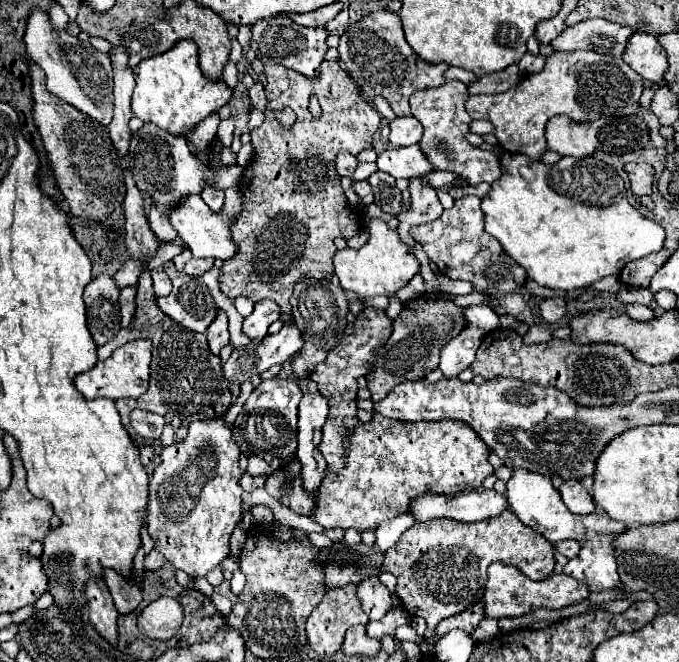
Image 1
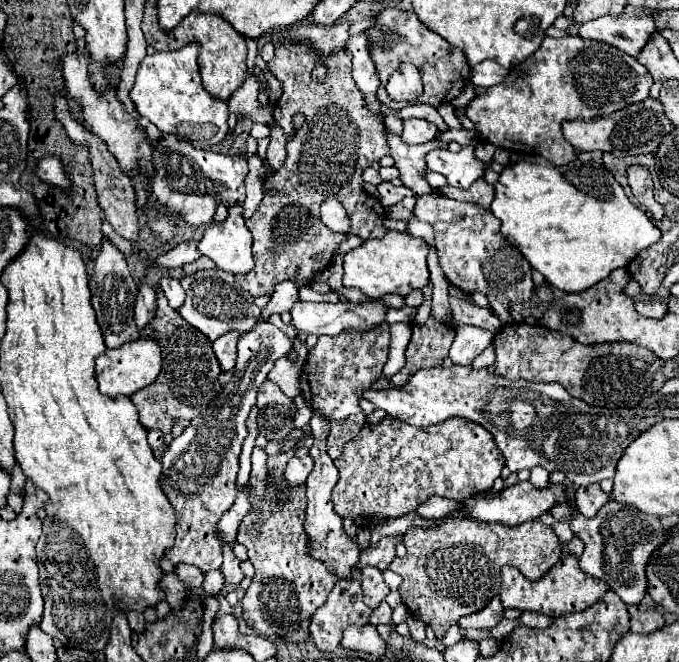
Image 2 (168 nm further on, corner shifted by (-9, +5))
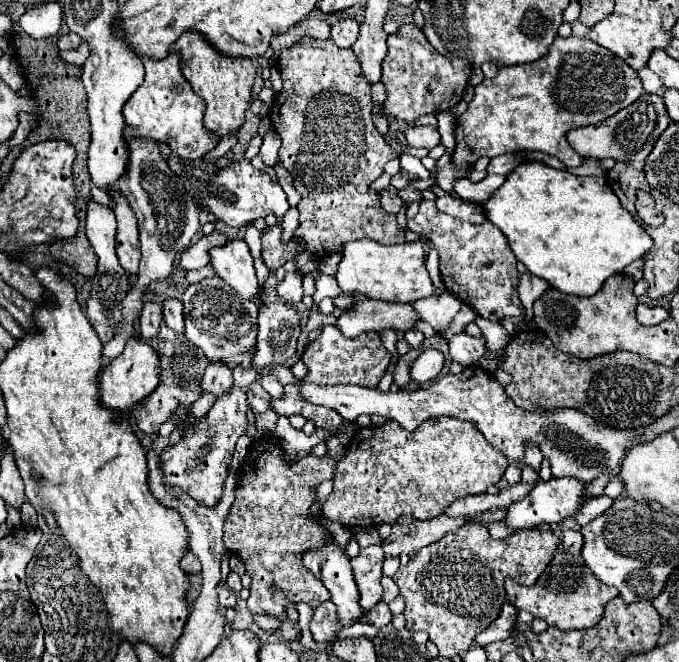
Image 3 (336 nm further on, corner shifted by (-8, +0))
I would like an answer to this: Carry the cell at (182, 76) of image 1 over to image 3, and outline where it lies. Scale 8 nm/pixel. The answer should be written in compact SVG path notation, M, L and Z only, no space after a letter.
M168 54L164 60L146 58L144 68L144 82L124 104L122 112L126 124L136 128L134 134L140 138L152 138L156 142L166 142L172 152L184 160L200 160L204 154L212 152L218 146L220 138L216 138L216 134L212 134L202 122L204 100L184 78L180 54Z

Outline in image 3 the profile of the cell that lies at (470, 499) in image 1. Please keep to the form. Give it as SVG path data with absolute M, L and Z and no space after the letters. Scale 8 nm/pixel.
M552 478L548 482L538 480L530 494L512 506L506 508L506 518L504 524L510 530L522 530L522 528L536 528L542 524L554 524L564 520L566 516L572 516L578 512L580 504L584 502L582 496L582 482L576 482L576 478Z

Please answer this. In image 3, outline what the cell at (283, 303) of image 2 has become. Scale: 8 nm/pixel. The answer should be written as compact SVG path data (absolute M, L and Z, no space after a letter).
M288 272L286 278L276 288L278 298L288 304L302 302L302 276L300 272Z

